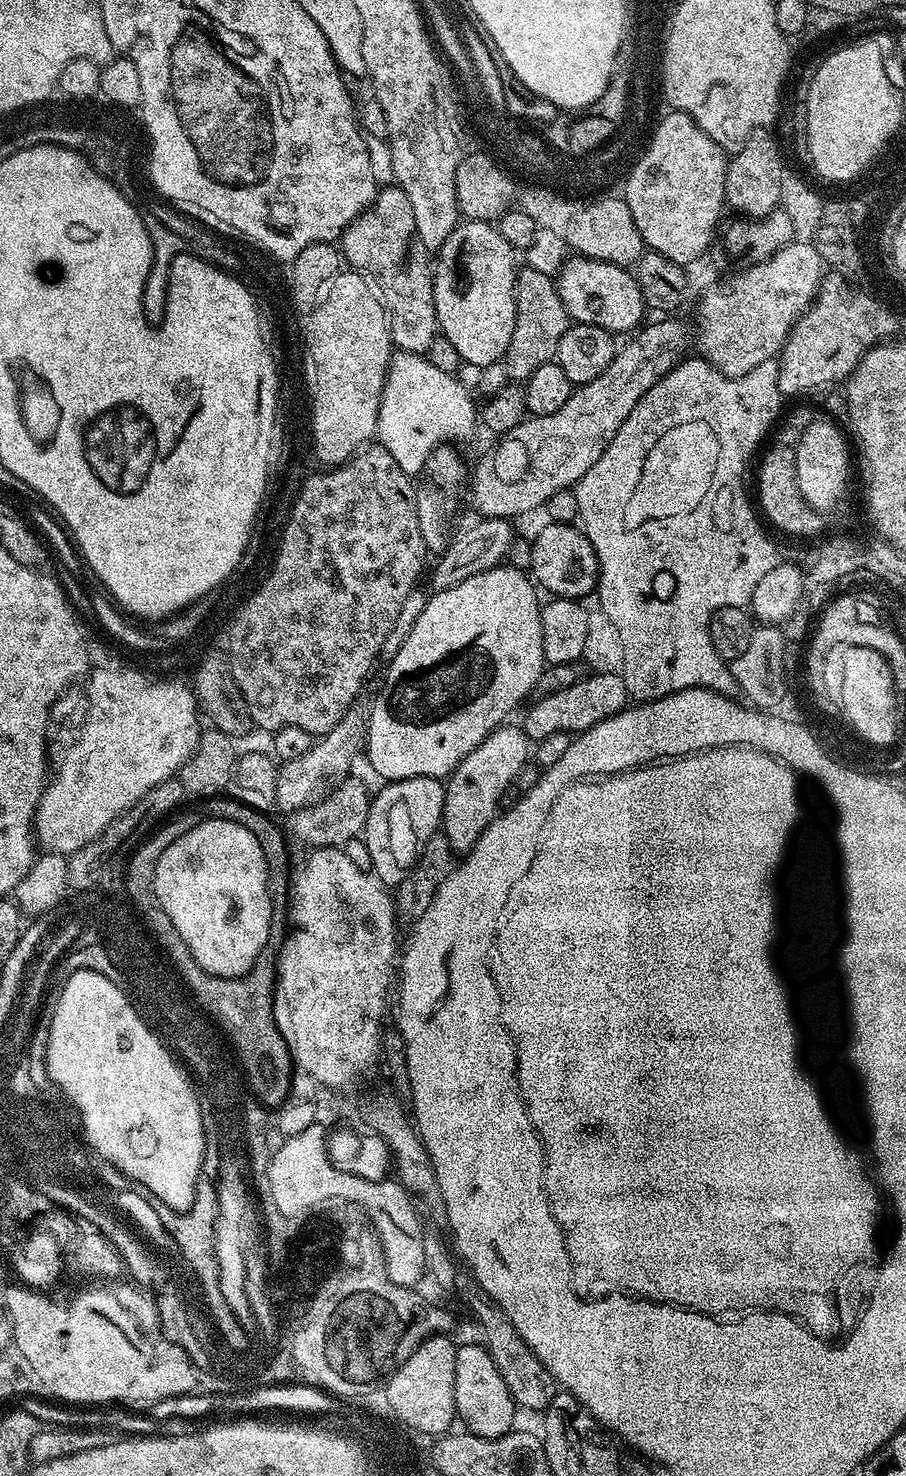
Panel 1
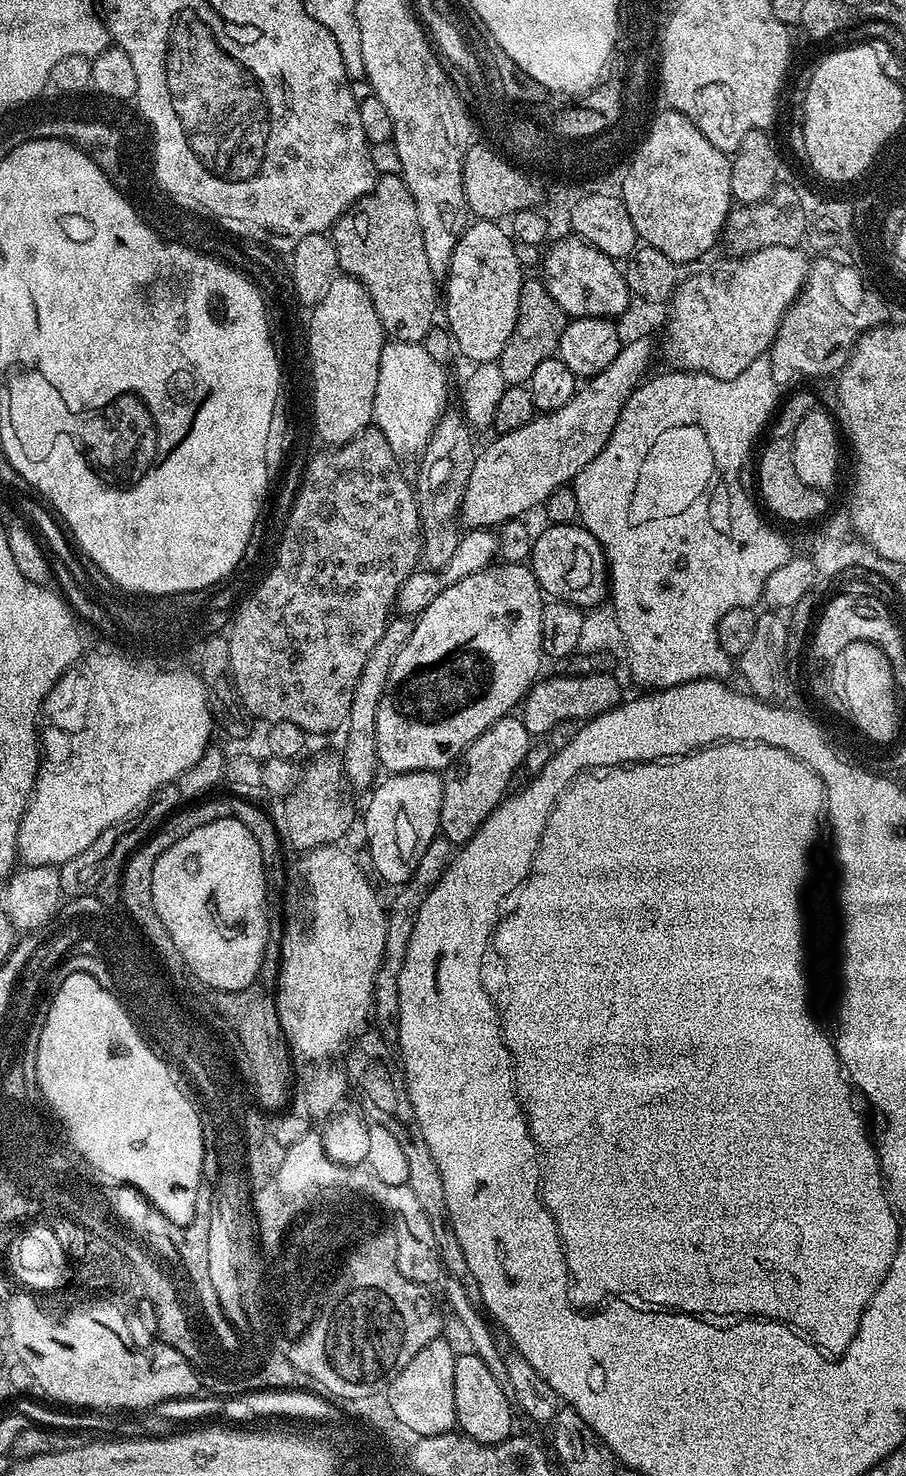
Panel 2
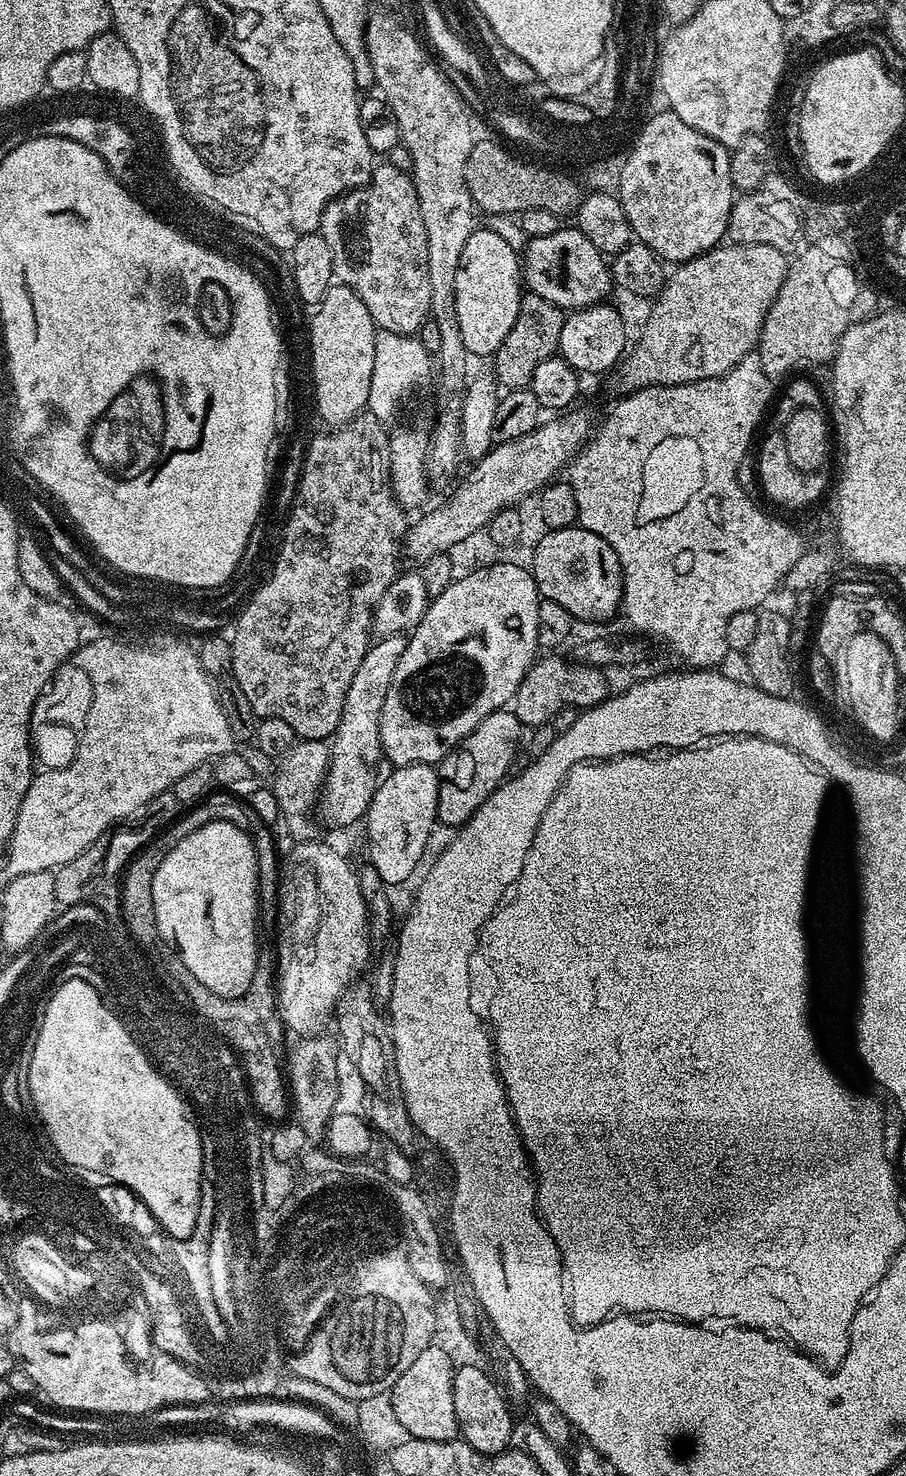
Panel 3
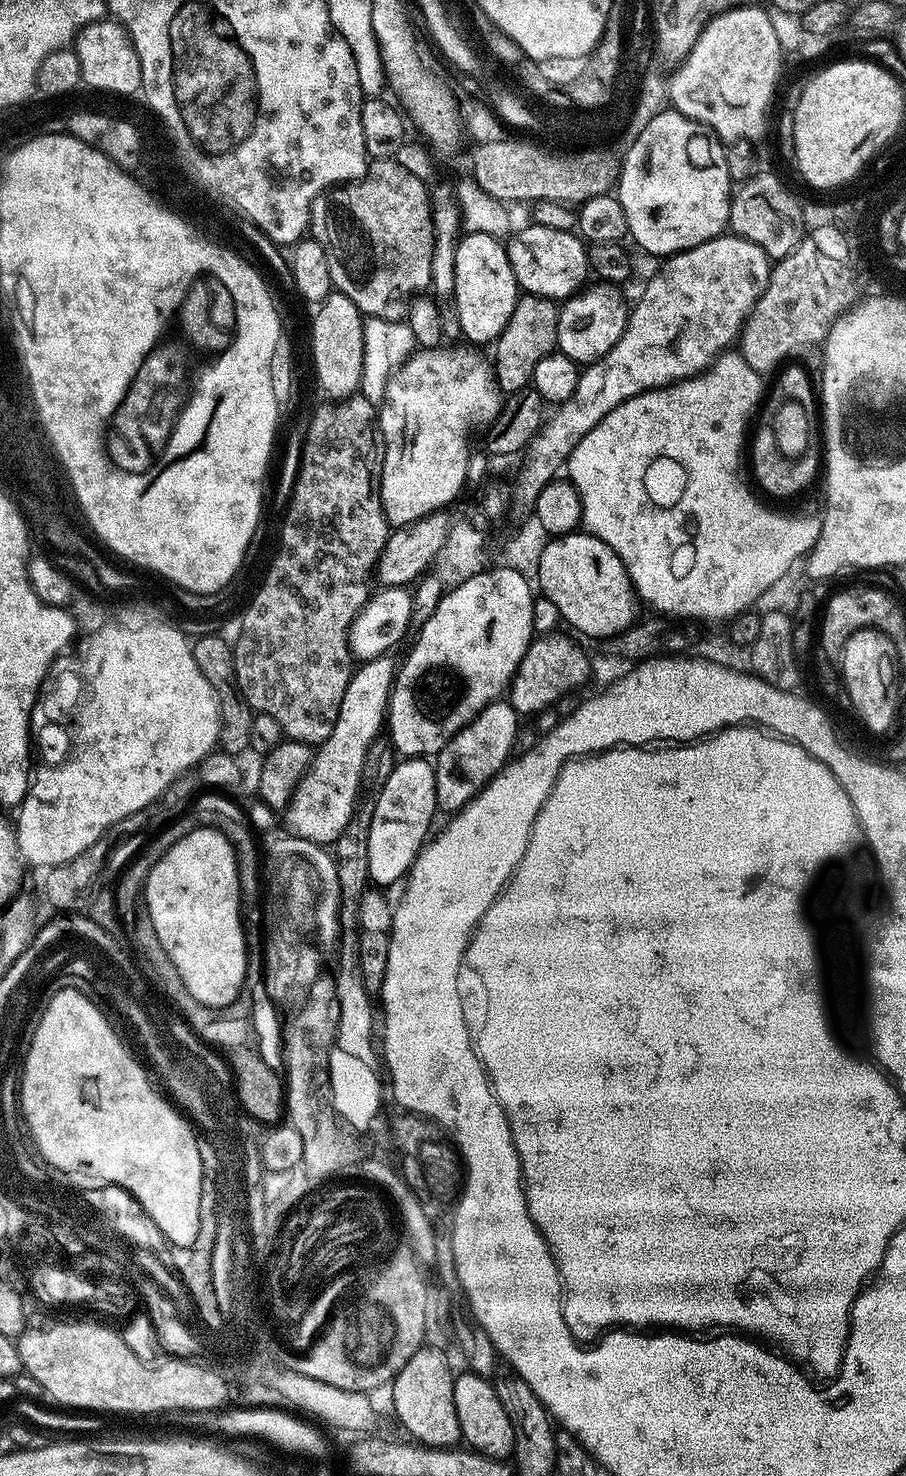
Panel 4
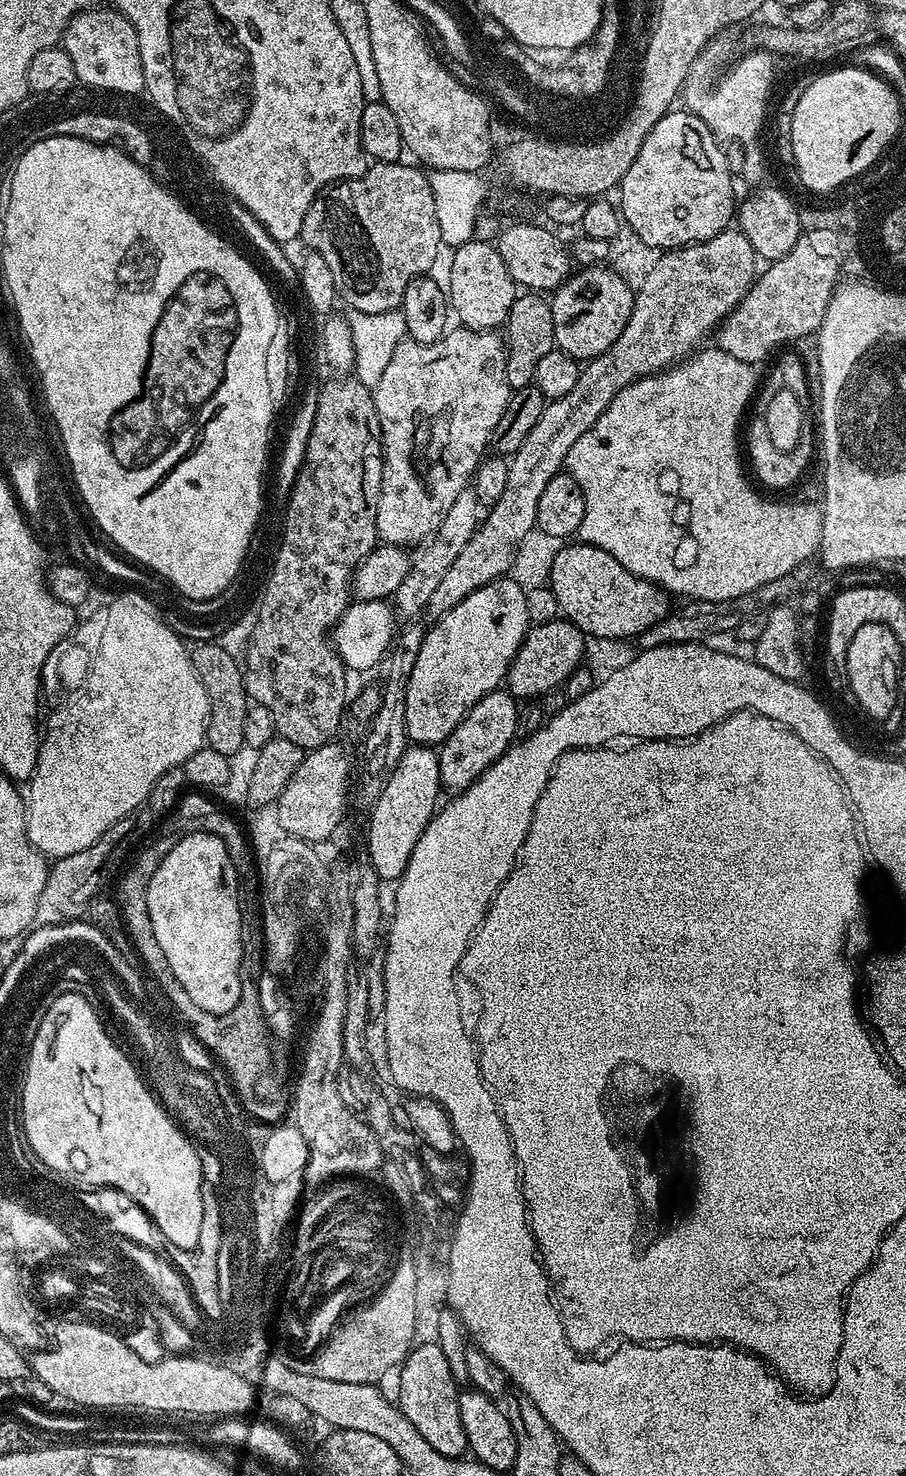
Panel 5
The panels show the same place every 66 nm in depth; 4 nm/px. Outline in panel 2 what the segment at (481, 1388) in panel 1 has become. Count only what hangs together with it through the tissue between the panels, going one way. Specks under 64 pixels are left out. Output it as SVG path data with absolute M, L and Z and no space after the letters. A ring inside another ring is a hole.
M457 1355L456 1365L454 1366L454 1406L456 1407L456 1422L459 1431L464 1435L474 1438L483 1444L497 1444L507 1440L513 1435L512 1410L514 1411L513 1401L502 1383L501 1377L496 1377L492 1373L492 1368L483 1360L483 1355Z

